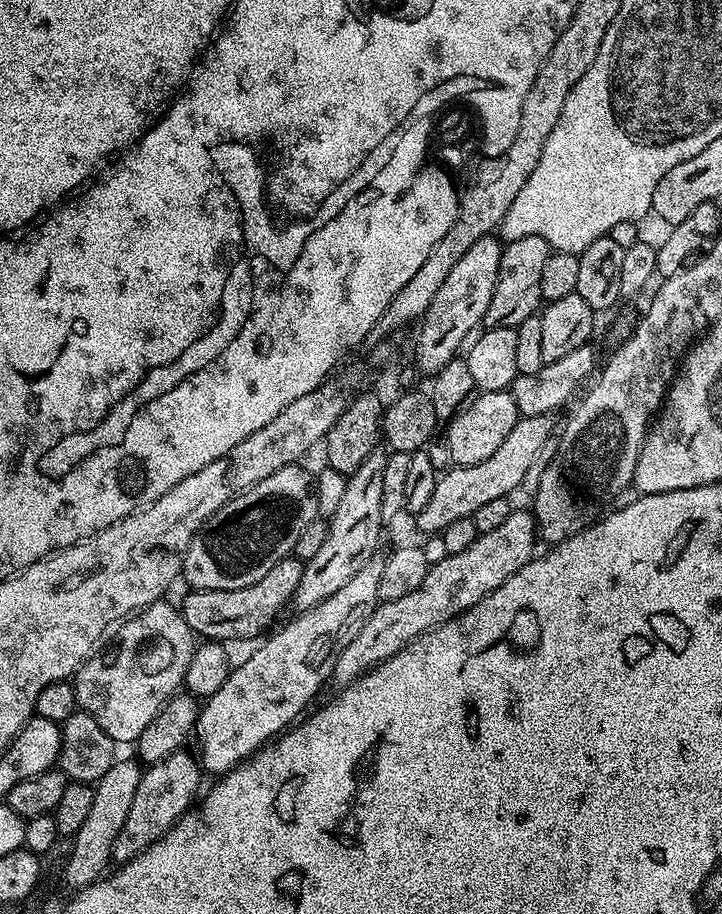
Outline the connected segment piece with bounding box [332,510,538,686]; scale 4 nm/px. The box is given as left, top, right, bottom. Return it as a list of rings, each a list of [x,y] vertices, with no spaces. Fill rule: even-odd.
[[[514,510],[510,514],[510,518],[506,518],[506,522],[501,522],[496,529],[479,533],[476,540],[470,542],[470,546],[466,546],[466,550],[458,550],[458,554],[441,555],[441,560],[437,564],[435,561],[429,567],[426,578],[422,578],[422,582],[418,585],[418,590],[414,590],[402,598],[394,598],[377,604],[374,614],[370,614],[366,626],[362,626],[362,630],[358,630],[354,642],[350,642],[350,646],[346,646],[346,650],[342,650],[342,654],[336,657],[332,680],[335,683],[338,682],[337,685],[340,686],[352,684],[359,676],[365,676],[371,668],[377,668],[382,662],[386,662],[391,656],[401,652],[411,640],[417,640],[423,632],[428,632],[439,624],[445,624],[446,621],[461,616],[463,612],[470,610],[470,606],[482,602],[482,598],[486,598],[491,592],[498,590],[498,586],[502,586],[502,582],[506,582],[506,578],[510,578],[510,574],[522,570],[522,566],[526,566],[532,561],[538,552],[536,544],[538,545],[538,533],[535,516],[528,510],[524,510],[524,512]]]

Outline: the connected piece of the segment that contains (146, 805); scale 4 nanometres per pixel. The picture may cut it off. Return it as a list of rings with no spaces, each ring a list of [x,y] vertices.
[[[188,750],[170,754],[170,758],[149,764],[141,771],[138,790],[134,790],[134,802],[130,802],[130,814],[126,814],[124,828],[118,830],[118,838],[114,838],[112,860],[118,862],[117,865],[127,864],[138,853],[161,840],[179,822],[180,817],[193,807],[201,791],[200,776],[202,777],[200,761],[193,753],[191,756]]]

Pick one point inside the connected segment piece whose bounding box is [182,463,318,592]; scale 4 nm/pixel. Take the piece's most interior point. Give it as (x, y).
(240, 543)

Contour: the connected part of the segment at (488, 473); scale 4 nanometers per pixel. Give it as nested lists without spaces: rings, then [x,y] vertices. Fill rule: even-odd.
[[[549,415],[521,417],[510,433],[506,434],[502,444],[486,458],[485,462],[455,465],[449,467],[448,472],[443,471],[436,481],[427,506],[415,515],[414,520],[419,530],[428,534],[438,534],[450,522],[471,516],[483,503],[498,497],[509,497],[512,491],[516,488],[518,490],[523,485],[526,471],[534,462],[534,458],[549,443],[548,438],[552,432],[551,420],[553,419]]]

